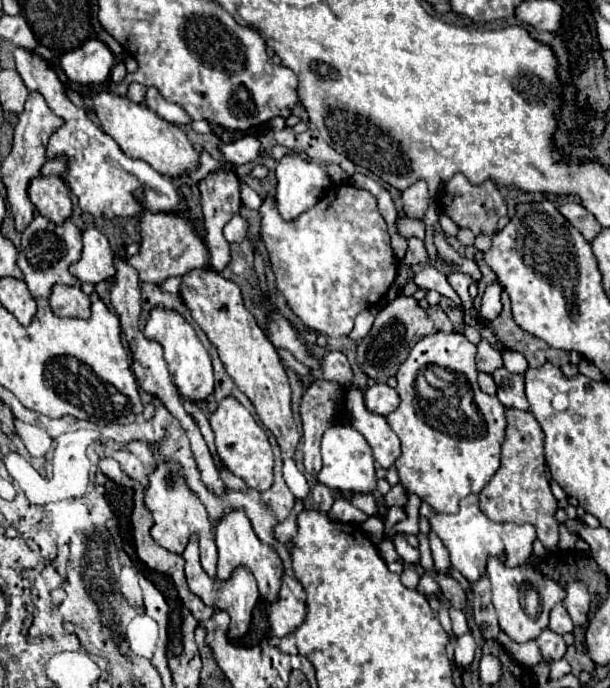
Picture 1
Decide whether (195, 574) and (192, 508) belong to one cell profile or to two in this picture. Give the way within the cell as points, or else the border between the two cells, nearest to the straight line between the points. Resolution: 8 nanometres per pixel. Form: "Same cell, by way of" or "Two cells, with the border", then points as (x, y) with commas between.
Two cells, with the border (183, 555), (189, 543), (189, 538), (195, 533), (198, 536), (201, 566), (211, 578), (215, 579), (216, 577)

